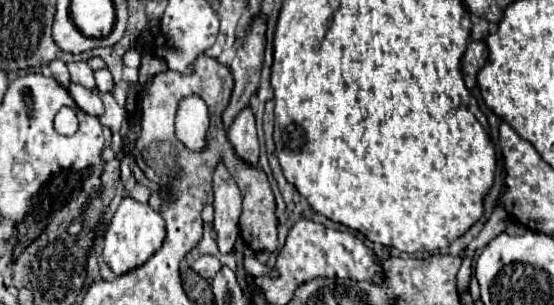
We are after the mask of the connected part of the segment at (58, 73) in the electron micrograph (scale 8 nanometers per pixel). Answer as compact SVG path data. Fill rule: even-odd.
M52 60L52 62L48 64L48 68L50 68L52 78L54 78L60 86L64 86L64 88L70 86L70 74L68 74L68 68L66 68L66 64L64 64L62 60Z

